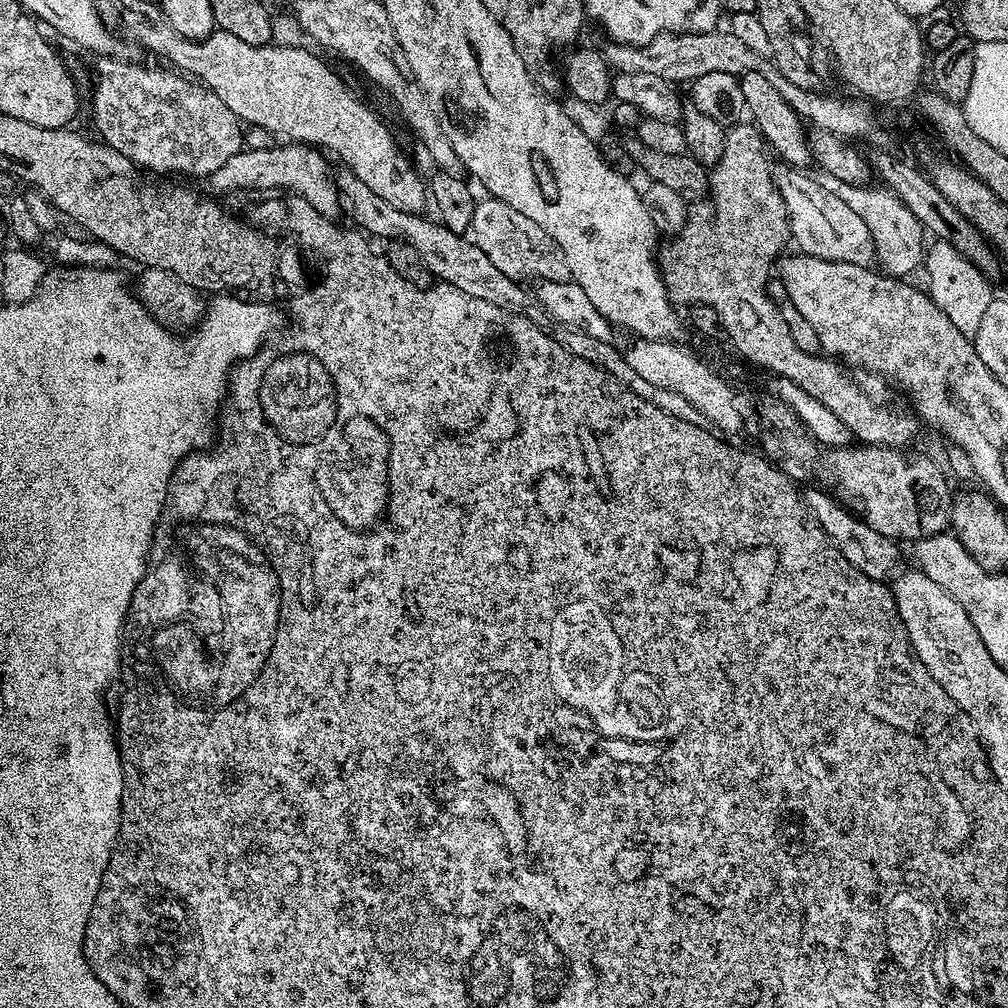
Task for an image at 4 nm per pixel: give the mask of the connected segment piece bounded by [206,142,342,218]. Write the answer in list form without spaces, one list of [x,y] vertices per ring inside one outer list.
[[[280,142],[277,148],[252,148],[242,150],[223,166],[218,166],[206,178],[216,192],[236,192],[239,188],[285,188],[288,194],[301,196],[318,214],[339,217],[342,212],[340,194],[334,172],[328,169],[329,157],[319,147],[301,142]]]

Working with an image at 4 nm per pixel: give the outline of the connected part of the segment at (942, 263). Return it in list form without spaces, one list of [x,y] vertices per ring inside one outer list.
[[[944,240],[929,243],[926,248],[926,269],[928,268],[928,284],[926,291],[932,301],[958,326],[968,337],[975,337],[982,314],[986,314],[986,306],[994,299],[994,292],[989,277],[979,272],[961,252]]]

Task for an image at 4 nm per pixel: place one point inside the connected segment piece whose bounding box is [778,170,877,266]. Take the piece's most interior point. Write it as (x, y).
(822, 225)

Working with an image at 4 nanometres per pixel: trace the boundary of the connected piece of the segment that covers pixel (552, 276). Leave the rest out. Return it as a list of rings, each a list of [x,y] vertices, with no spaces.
[[[484,198],[477,203],[474,210],[474,222],[470,229],[470,238],[502,270],[502,274],[512,277],[513,280],[529,282],[543,282],[546,280],[558,280],[561,282],[569,279],[568,267],[564,256],[560,253],[560,247],[538,226],[538,222],[530,222],[526,214],[518,214],[514,206],[506,206],[506,202]]]

